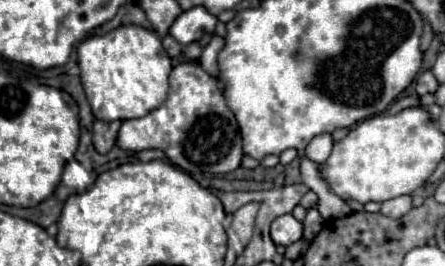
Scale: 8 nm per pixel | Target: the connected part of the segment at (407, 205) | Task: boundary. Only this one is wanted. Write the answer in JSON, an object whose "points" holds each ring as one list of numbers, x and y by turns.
{"points":[[400,195,400,197,394,197,394,199,384,201,380,213,382,215,388,215,388,217,400,217,400,215,406,215,410,209,412,209,410,195]]}

